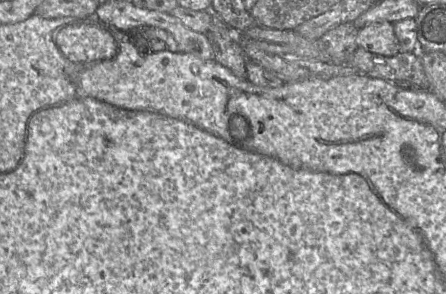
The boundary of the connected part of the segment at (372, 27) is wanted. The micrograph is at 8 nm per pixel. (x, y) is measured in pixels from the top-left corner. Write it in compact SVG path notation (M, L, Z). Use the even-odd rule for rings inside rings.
M375 22L359 29L357 46L382 56L393 56L400 51L391 22Z

